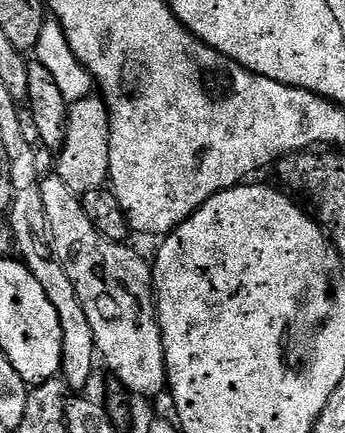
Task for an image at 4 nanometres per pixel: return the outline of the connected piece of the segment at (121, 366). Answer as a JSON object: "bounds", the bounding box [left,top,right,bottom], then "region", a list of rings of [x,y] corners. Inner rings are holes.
{"bounds":[40,176,166,395],"region":[[[49,176],[40,182],[40,191],[42,192],[42,205],[46,207],[46,220],[48,221],[48,233],[52,239],[52,253],[60,267],[66,272],[66,276],[70,276],[70,280],[74,284],[74,292],[78,292],[78,300],[82,300],[82,308],[86,308],[86,320],[90,320],[90,328],[94,332],[94,340],[99,357],[106,365],[112,369],[111,377],[124,387],[129,395],[135,394],[156,394],[166,386],[166,371],[164,369],[164,341],[160,335],[160,323],[156,320],[156,299],[152,289],[152,268],[146,261],[143,262],[134,251],[131,245],[123,242],[111,242],[106,236],[102,236],[102,232],[98,232],[98,228],[94,228],[94,224],[90,224],[90,216],[86,216],[84,211],[84,203],[81,195],[76,194],[70,188],[66,188],[66,184],[62,184],[62,180],[55,176]]]}

